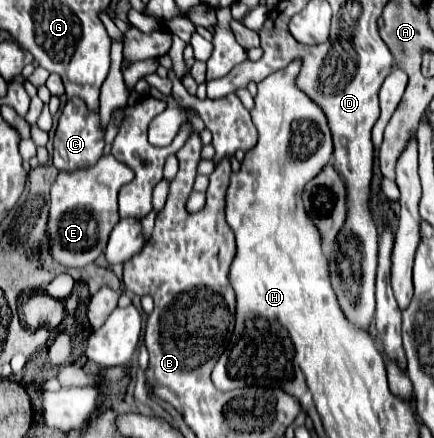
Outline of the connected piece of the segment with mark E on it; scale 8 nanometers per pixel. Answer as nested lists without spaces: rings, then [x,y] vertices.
[[[111,154],[101,156],[89,170],[61,172],[51,186],[51,206],[47,220],[49,252],[53,260],[69,268],[85,268],[105,250],[113,226],[119,222],[117,192],[133,180],[133,170]]]

